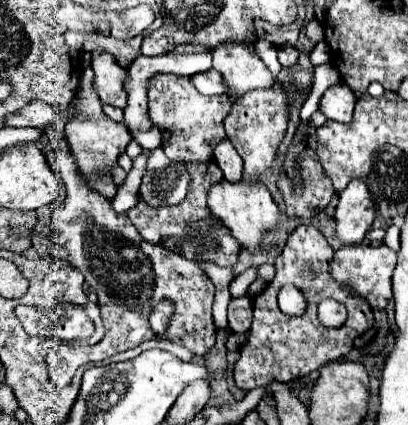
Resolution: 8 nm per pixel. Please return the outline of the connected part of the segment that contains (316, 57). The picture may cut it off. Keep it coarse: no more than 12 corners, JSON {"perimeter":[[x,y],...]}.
{"perimeter":[[325,42],[313,46],[309,60],[313,66],[329,62]]}

